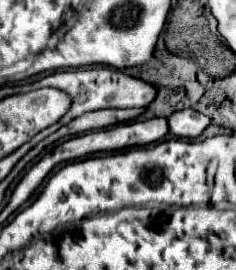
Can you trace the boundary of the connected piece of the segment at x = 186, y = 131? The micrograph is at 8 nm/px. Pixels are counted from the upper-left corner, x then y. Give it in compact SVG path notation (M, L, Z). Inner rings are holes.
M191 108L179 110L179 114L171 114L169 118L169 130L179 138L197 138L209 124L211 120L205 114Z

